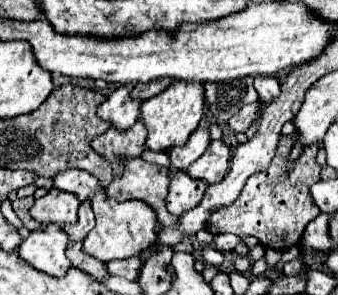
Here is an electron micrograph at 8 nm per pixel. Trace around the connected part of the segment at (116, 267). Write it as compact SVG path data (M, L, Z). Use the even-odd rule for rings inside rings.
M138 257L132 259L122 259L122 261L108 261L106 269L110 275L120 275L126 279L136 279L138 277L138 269L140 269L140 261Z

